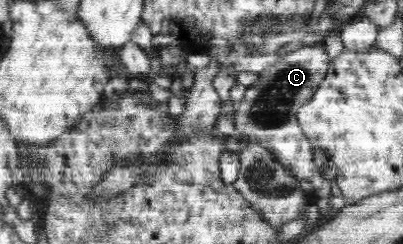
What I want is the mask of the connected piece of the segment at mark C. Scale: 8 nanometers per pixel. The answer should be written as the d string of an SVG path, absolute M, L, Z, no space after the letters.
M304 40L300 48L286 52L281 59L259 73L260 82L247 87L242 104L236 105L234 110L235 130L244 134L250 143L258 143L267 148L297 178L301 188L316 198L332 197L331 182L316 170L317 150L305 137L297 119L297 110L313 97L326 78L330 61L322 41Z

